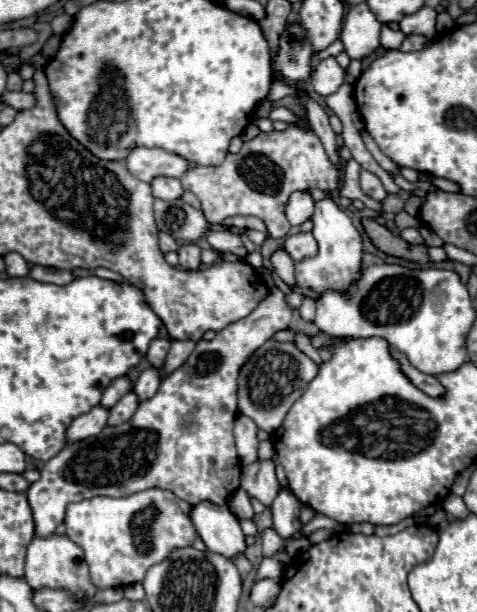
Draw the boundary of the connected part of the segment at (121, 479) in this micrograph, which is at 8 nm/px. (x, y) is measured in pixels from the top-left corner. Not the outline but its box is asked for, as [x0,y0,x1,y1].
[26,294,292,536]

